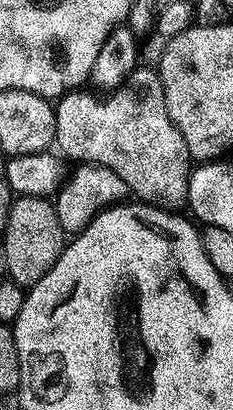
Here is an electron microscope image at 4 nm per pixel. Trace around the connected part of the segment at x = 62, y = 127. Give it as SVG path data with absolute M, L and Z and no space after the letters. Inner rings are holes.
M138 65L118 87L112 88L108 93L94 93L89 89L68 91L56 100L55 110L57 113L55 143L58 148L61 146L60 154L66 160L77 159L73 161L78 164L98 163L111 169L111 173L123 177L130 192L140 202L166 209L181 209L186 206L191 170L187 141L183 141L183 133L179 133L175 121L171 121L167 113L167 101L163 97L161 77L152 66Z

